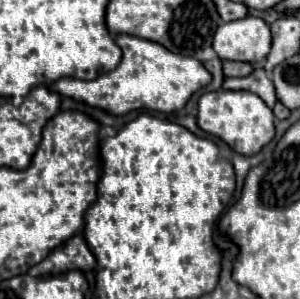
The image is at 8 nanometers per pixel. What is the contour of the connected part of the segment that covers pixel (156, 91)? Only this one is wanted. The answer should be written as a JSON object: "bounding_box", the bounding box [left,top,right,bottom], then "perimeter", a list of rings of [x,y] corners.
{"bounding_box":[52,34,210,116],"perimeter":[[[118,34],[116,44],[122,48],[122,60],[104,76],[98,76],[96,80],[76,80],[76,78],[62,78],[52,84],[52,90],[82,100],[84,104],[92,108],[100,108],[108,114],[120,116],[128,114],[130,110],[156,110],[156,112],[176,112],[182,110],[188,98],[204,88],[210,82],[208,70],[192,56],[180,56],[172,54],[164,46],[142,40],[130,34]]]}

